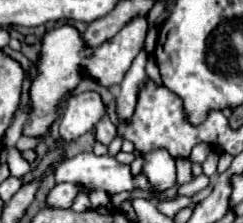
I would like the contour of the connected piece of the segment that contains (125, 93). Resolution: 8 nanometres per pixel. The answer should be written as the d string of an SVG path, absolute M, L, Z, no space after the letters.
M141 50L139 56L135 58L133 66L125 74L123 82L119 84L119 90L117 90L117 120L119 120L119 124L129 122L133 112L135 112L137 96L139 96L139 84L147 78L145 62L147 62L147 54L145 54L145 50Z

